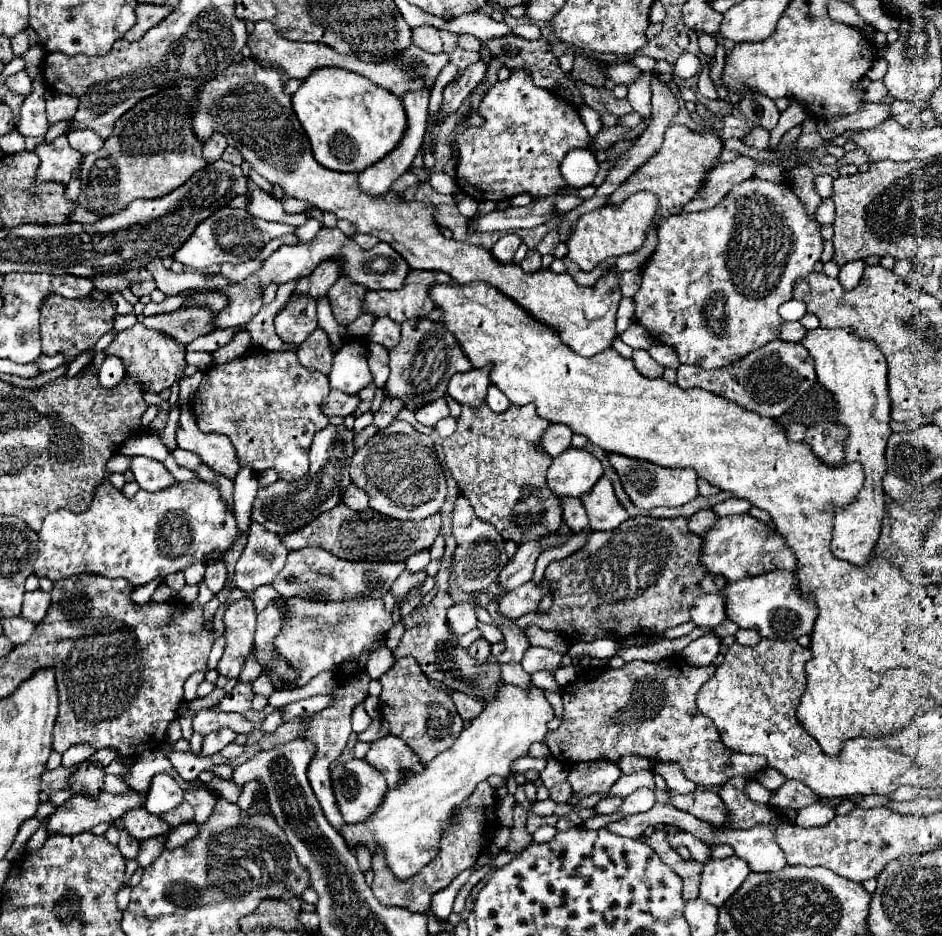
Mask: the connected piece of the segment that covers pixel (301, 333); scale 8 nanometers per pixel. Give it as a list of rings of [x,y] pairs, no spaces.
[[[293,297],[275,317],[277,335],[289,345],[301,345],[317,329],[317,311],[309,297]]]

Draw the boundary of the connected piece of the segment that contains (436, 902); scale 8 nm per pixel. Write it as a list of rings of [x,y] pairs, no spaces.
[[[467,869],[465,873],[461,873],[461,877],[457,879],[457,881],[453,881],[453,885],[445,891],[441,891],[441,893],[437,893],[437,897],[433,899],[433,905],[431,905],[431,913],[433,915],[437,915],[439,919],[447,919],[449,915],[451,915],[451,911],[453,911],[453,901],[455,901],[455,897],[457,897],[457,893],[459,893],[459,889],[465,885],[465,881],[467,881],[467,877],[471,875],[471,871],[473,869]]]

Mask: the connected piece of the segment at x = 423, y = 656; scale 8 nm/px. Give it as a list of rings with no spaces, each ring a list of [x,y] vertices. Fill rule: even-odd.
[[[449,535],[445,541],[445,555],[443,555],[439,571],[435,575],[437,593],[427,605],[413,609],[403,619],[405,633],[403,633],[397,649],[393,651],[393,657],[395,657],[395,661],[401,657],[415,657],[421,671],[429,679],[441,683],[447,689],[461,691],[461,693],[467,693],[467,695],[471,695],[483,703],[489,703],[497,697],[497,691],[503,685],[501,671],[499,669],[479,669],[479,663],[469,655],[469,651],[459,647],[459,643],[457,643],[459,637],[455,633],[451,633],[451,627],[447,623],[447,609],[455,603],[453,597],[449,595],[449,575],[451,575],[453,551],[455,551],[455,539],[453,539],[453,535]]]

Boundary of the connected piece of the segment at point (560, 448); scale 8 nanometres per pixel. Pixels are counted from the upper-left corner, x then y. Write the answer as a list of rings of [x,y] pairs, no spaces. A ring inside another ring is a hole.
[[[561,423],[549,425],[549,429],[541,437],[541,447],[547,455],[557,457],[571,447],[571,437],[573,437],[573,431],[567,425],[561,425]]]

